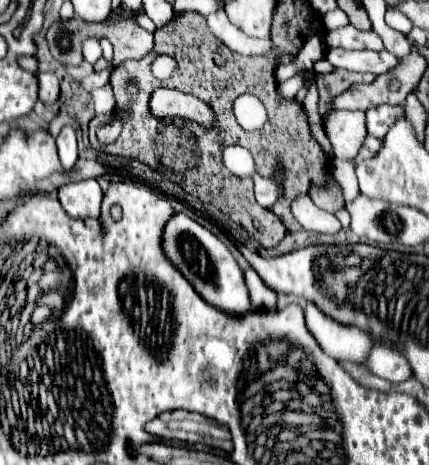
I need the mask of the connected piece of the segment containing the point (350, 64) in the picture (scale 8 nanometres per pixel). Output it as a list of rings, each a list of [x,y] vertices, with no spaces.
[[[327,48],[325,58],[335,66],[335,68],[345,68],[351,72],[371,72],[375,76],[385,74],[393,70],[399,64],[399,58],[389,54],[387,50],[381,52],[351,52],[351,50],[341,50],[341,48]]]

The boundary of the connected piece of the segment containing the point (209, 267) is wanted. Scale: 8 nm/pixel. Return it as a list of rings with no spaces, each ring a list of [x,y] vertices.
[[[175,214],[163,232],[163,250],[167,250],[167,258],[179,266],[181,274],[193,284],[195,292],[217,310],[229,316],[245,316],[253,312],[249,290],[245,286],[243,270],[239,268],[237,260],[229,252],[229,248],[207,228],[197,224],[185,214]]]

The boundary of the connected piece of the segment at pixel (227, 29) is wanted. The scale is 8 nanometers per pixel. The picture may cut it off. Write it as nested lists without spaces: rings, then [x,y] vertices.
[[[223,10],[219,14],[211,14],[211,18],[207,18],[207,24],[209,24],[211,32],[233,52],[239,52],[243,56],[263,56],[263,54],[273,52],[271,40],[249,38],[247,34],[243,34],[237,26],[233,26],[229,22],[229,18]]]

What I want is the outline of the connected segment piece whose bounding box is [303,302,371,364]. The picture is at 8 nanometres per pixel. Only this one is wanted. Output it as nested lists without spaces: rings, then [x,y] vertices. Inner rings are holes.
[[[313,302],[303,308],[303,314],[307,330],[325,354],[339,362],[363,362],[363,354],[367,354],[367,346],[371,346],[371,338],[363,330],[335,322],[333,318],[325,316]]]

